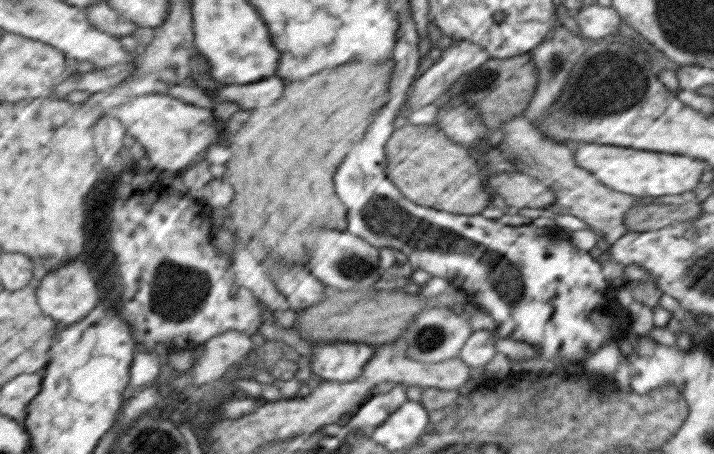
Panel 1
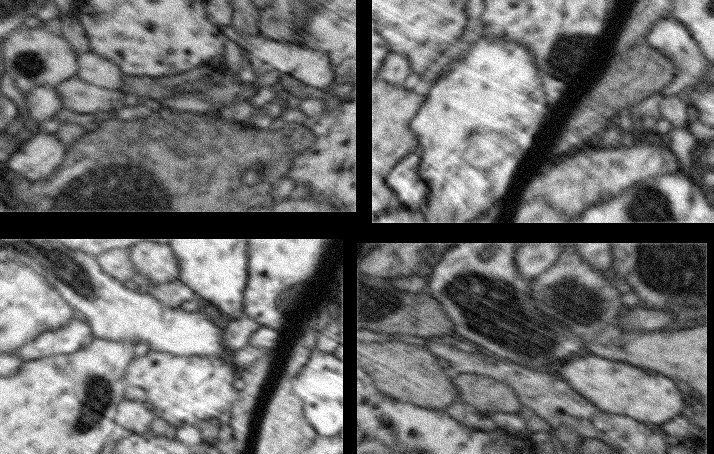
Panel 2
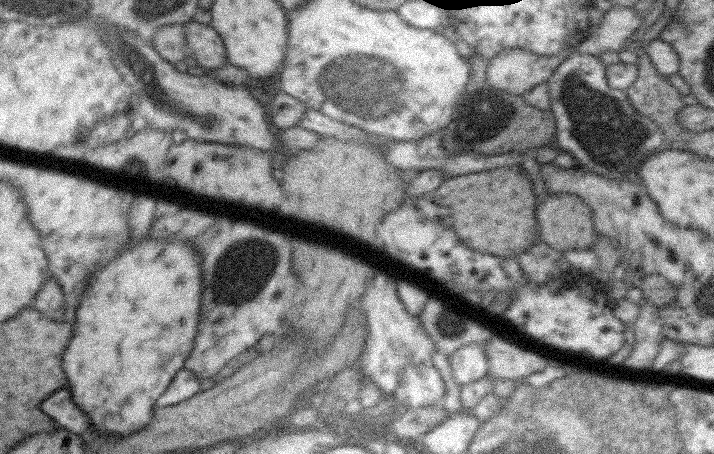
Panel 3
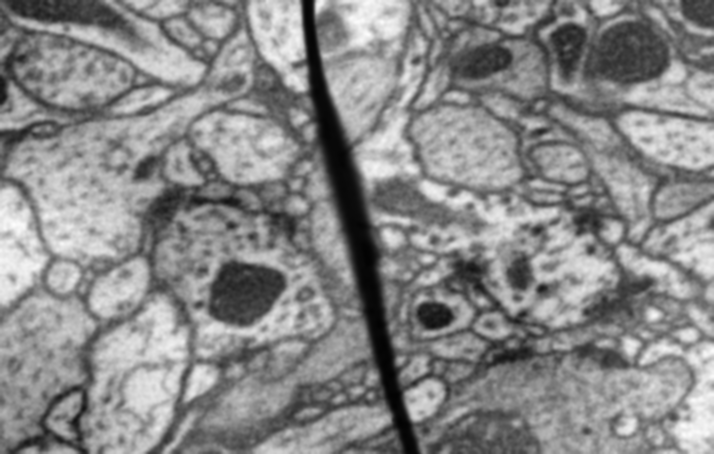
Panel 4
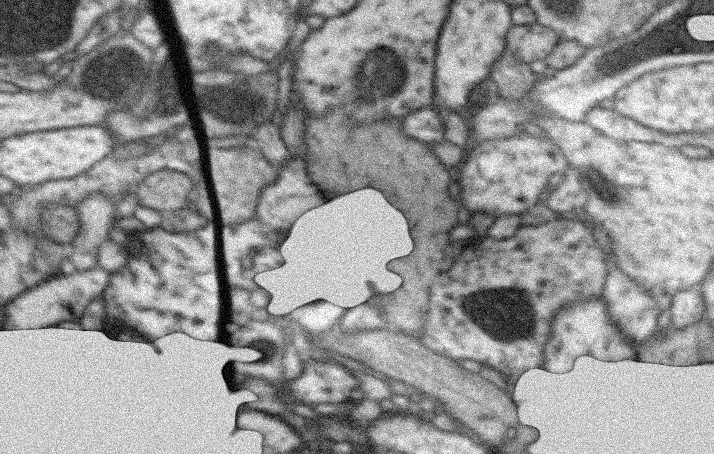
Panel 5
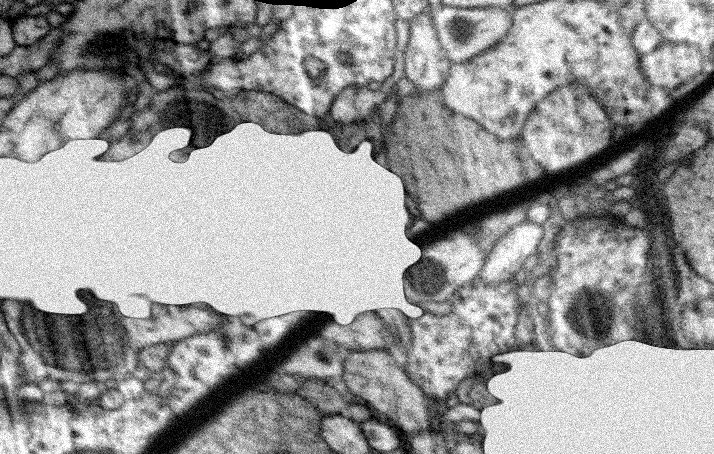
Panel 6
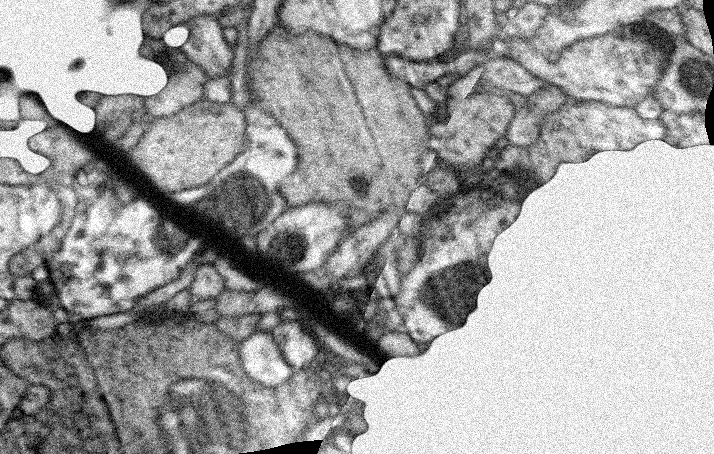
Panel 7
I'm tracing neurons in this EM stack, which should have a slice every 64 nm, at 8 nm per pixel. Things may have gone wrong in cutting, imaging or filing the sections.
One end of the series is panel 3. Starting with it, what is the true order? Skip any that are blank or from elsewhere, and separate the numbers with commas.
3, 2, 5, 4, 1, 7, 6

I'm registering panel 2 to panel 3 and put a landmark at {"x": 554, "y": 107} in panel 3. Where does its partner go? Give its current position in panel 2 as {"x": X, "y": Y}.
{"x": 441, "y": 300}

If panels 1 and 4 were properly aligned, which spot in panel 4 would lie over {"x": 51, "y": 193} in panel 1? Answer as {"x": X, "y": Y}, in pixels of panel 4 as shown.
{"x": 108, "y": 203}

